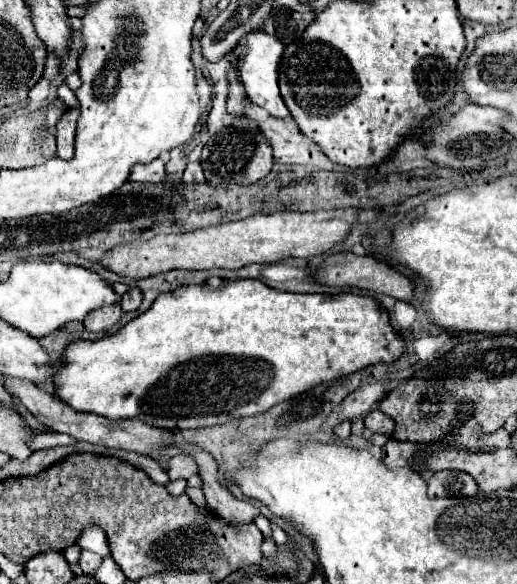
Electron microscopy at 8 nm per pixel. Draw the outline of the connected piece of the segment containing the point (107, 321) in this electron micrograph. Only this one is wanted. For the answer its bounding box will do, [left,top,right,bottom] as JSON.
[84,303,122,331]

